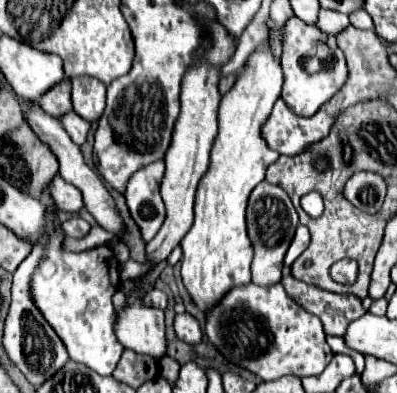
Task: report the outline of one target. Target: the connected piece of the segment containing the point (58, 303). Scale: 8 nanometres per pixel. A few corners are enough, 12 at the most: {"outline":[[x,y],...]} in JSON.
{"outline":[[48,232],[34,302],[72,360],[112,374],[118,262]]}

